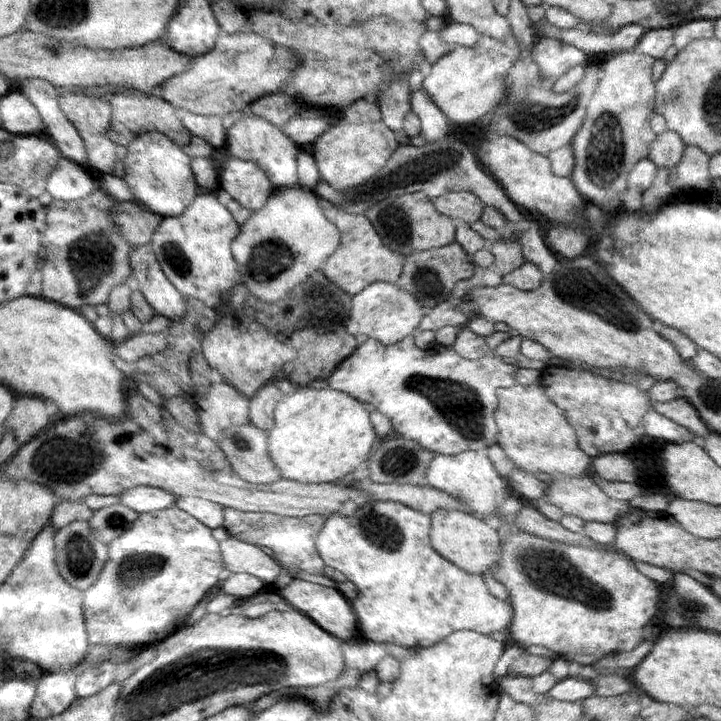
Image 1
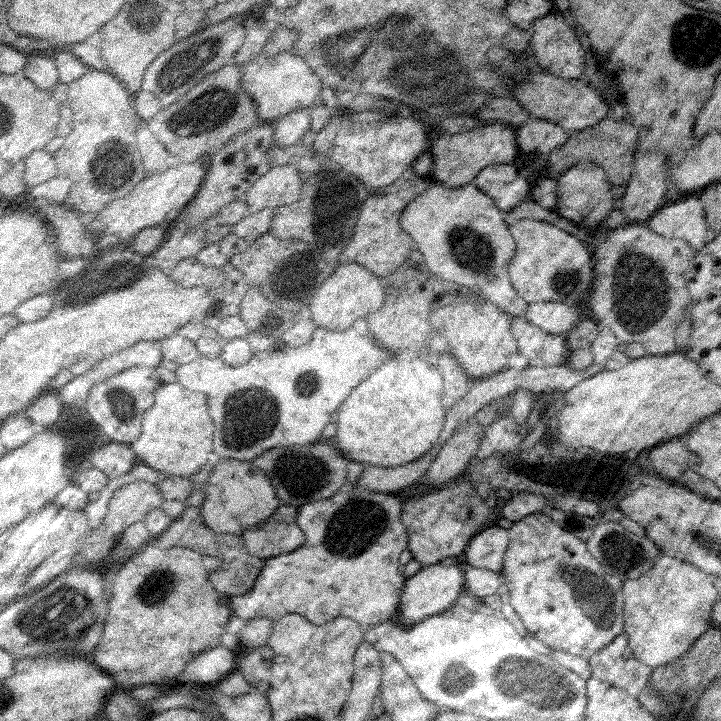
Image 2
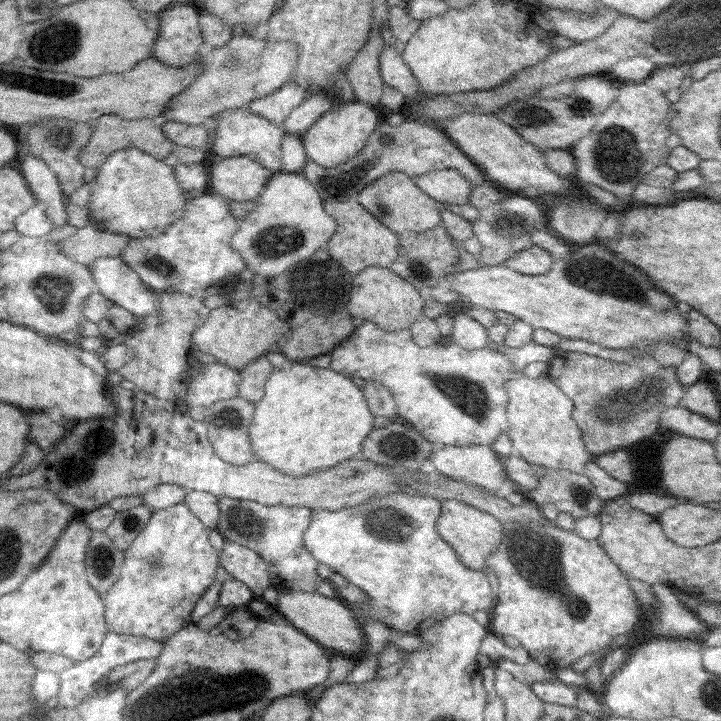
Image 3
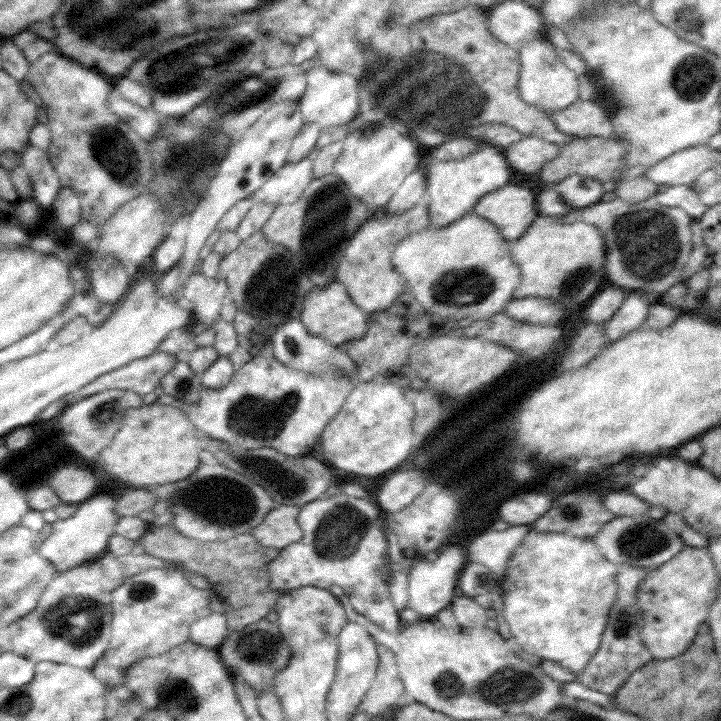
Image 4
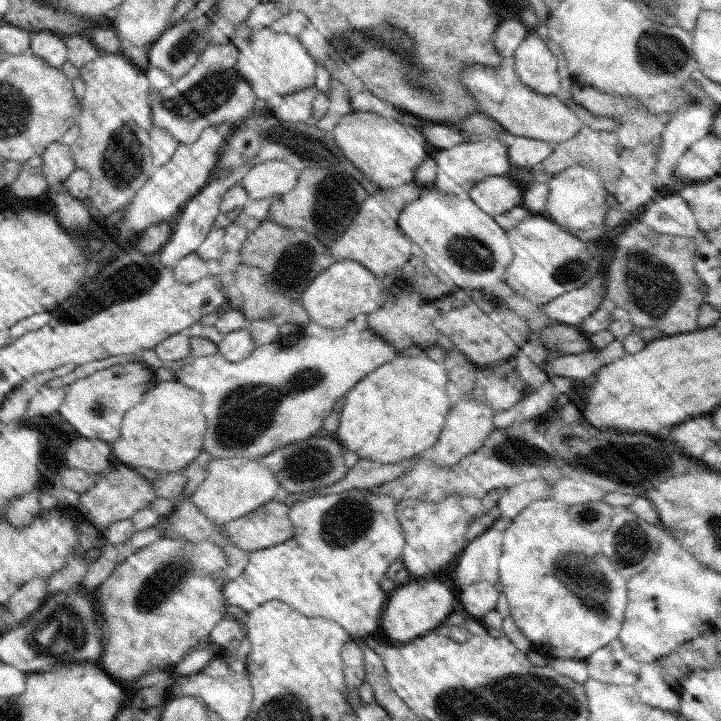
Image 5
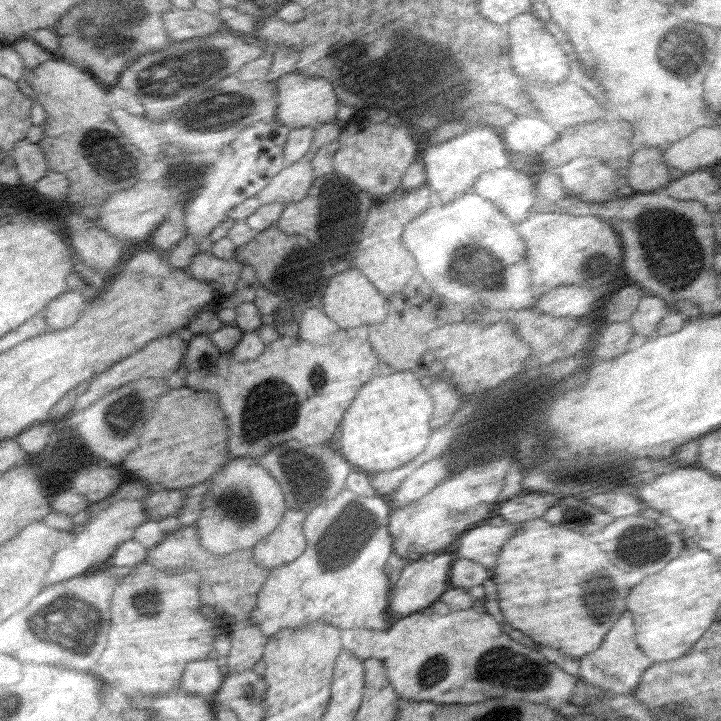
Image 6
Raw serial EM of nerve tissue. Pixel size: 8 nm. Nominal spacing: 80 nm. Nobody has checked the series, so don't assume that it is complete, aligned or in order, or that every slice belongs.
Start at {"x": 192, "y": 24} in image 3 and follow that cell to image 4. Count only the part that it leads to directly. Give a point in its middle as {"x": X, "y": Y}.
{"x": 547, "y": 84}

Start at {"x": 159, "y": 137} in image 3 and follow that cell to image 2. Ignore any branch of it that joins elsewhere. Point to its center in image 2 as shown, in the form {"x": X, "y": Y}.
{"x": 614, "y": 146}

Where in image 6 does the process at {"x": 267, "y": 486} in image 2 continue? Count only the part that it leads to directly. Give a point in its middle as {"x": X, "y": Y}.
{"x": 244, "y": 505}

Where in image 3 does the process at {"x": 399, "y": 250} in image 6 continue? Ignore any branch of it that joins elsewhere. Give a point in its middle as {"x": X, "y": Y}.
{"x": 358, "y": 241}

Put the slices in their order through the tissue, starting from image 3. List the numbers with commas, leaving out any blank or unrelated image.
3, 1, 5, 2, 6, 4

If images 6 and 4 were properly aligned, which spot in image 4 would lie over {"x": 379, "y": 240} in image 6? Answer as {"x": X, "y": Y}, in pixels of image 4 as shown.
{"x": 365, "y": 251}

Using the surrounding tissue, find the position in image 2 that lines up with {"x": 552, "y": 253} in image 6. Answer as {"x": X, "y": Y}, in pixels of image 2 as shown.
{"x": 537, "y": 265}

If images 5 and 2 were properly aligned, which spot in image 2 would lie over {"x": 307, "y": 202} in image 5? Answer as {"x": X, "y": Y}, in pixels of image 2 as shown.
{"x": 308, "y": 211}

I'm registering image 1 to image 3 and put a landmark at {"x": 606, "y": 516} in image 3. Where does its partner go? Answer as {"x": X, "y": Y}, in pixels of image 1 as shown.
{"x": 614, "y": 514}

